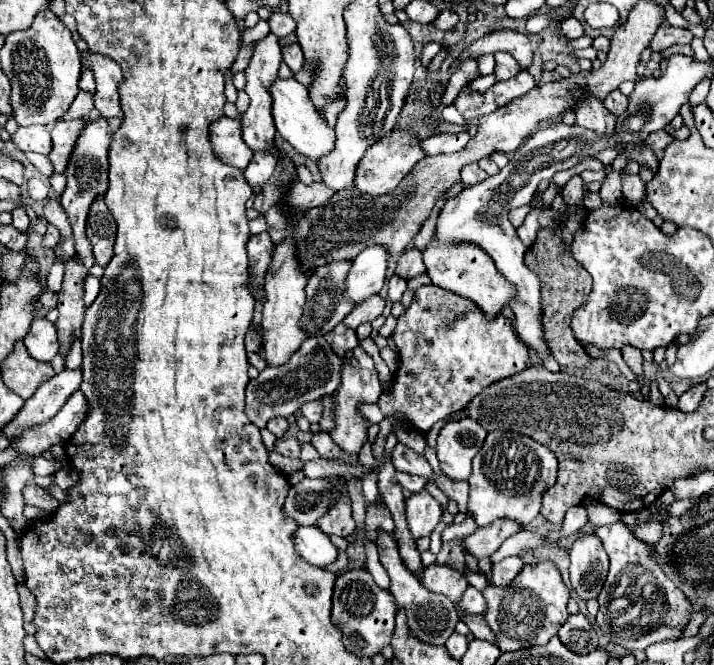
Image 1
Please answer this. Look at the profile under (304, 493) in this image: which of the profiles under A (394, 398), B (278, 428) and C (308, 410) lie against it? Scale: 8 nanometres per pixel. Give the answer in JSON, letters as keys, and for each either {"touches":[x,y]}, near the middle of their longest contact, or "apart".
{"A":"apart","B":"apart","C":"apart"}

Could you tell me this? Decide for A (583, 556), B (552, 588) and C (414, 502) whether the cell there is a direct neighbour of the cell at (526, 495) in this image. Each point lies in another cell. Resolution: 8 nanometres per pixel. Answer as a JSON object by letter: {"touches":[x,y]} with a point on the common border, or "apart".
{"A":"apart","B":"apart","C":"apart"}

